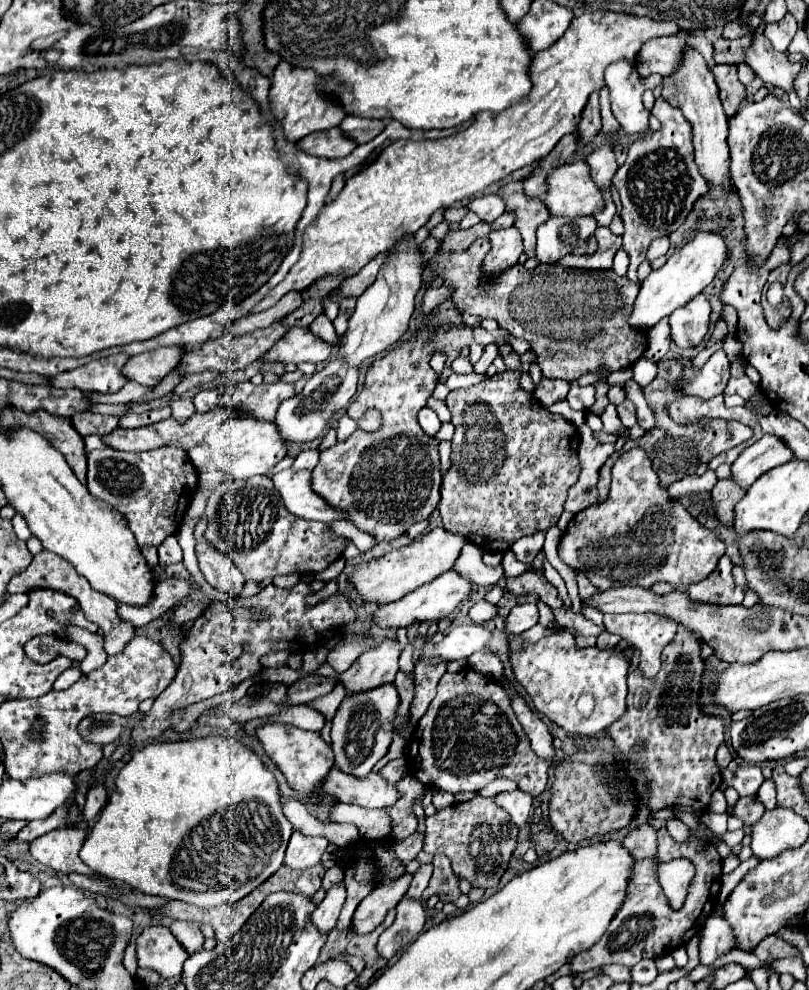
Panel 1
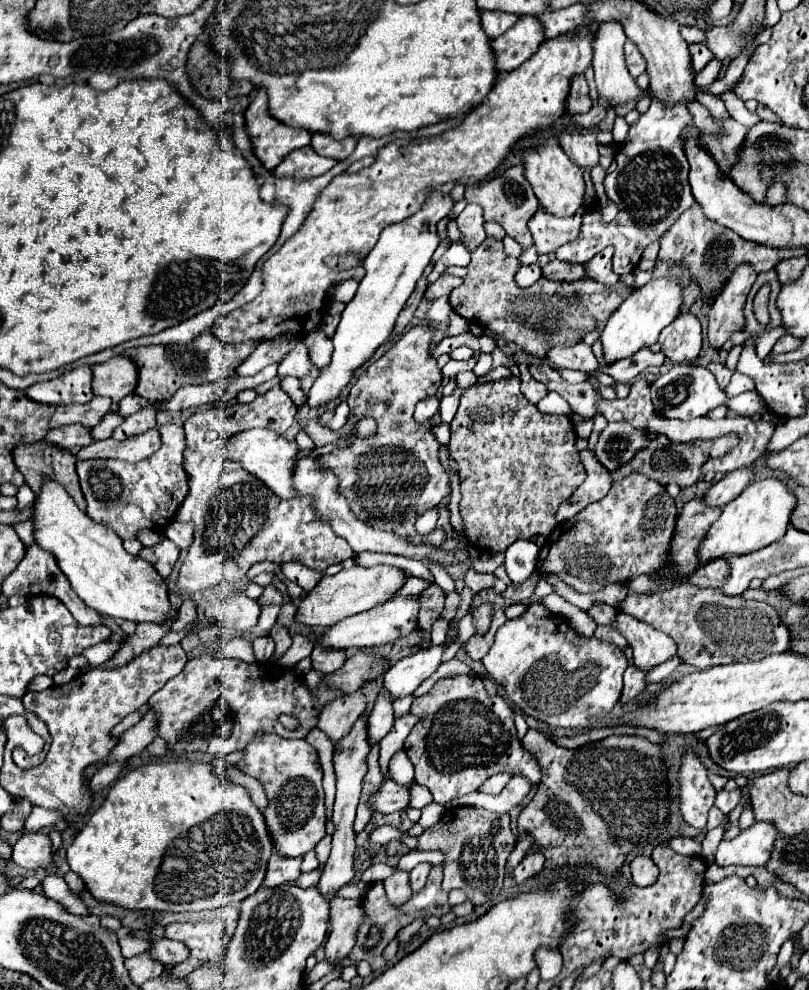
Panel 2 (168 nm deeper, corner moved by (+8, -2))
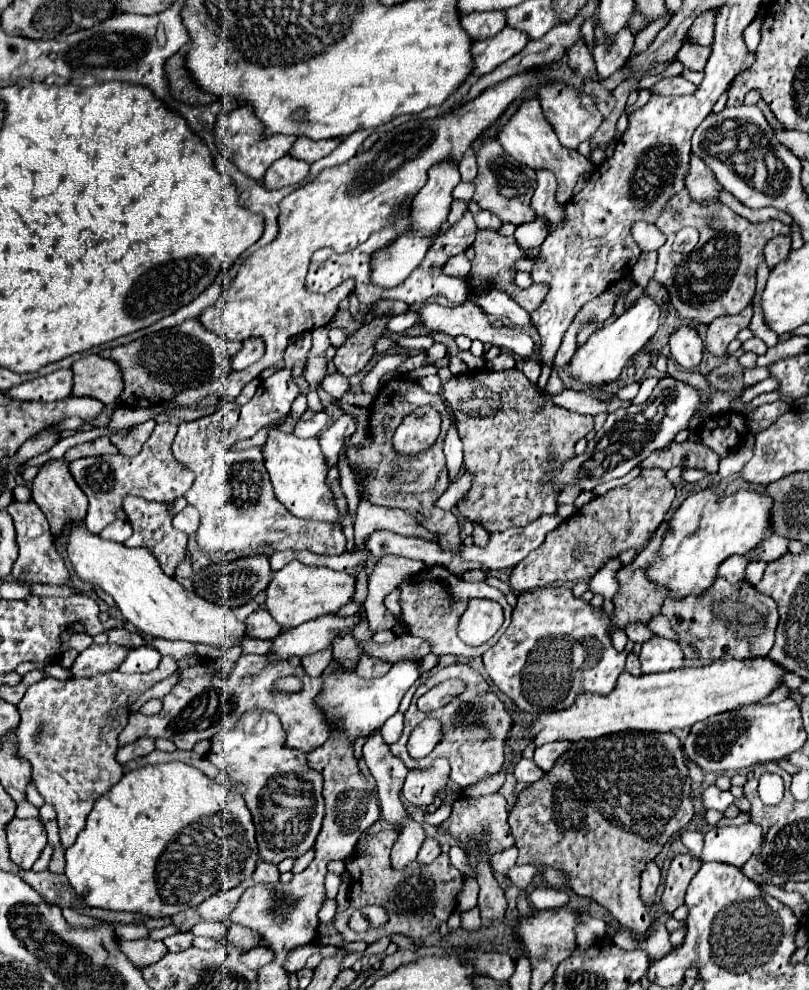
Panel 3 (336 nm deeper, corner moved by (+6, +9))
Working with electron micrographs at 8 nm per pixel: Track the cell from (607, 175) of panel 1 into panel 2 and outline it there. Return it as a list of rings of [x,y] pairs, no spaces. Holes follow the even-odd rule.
[[[560,131],[558,133],[560,147],[564,153],[582,169],[592,169],[598,165],[598,143],[594,133],[568,133]]]

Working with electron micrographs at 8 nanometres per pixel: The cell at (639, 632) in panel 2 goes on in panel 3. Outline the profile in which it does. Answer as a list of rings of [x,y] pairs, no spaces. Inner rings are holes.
[[[654,634],[650,640],[642,644],[642,650],[638,656],[640,656],[644,674],[676,670],[684,664],[684,656],[682,656],[678,642],[662,638],[658,634]]]

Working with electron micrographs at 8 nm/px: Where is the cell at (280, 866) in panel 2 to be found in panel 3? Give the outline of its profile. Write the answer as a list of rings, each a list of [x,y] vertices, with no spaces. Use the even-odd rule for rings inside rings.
[[[260,860],[258,862],[258,868],[254,870],[254,882],[258,884],[258,882],[278,882],[278,880],[280,880],[278,866]]]

